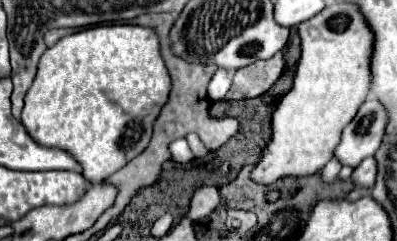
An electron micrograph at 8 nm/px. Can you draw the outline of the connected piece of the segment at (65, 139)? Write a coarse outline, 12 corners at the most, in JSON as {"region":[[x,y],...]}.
{"region":[[153,28],[45,50],[21,122],[101,182],[147,148],[171,76]]}

